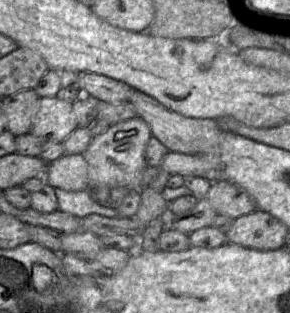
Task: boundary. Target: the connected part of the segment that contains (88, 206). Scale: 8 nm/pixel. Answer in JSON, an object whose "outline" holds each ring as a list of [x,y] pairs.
{"outline":[[[55,188],[58,200],[58,209],[74,216],[84,218],[90,214],[97,214],[105,217],[119,217],[117,209],[104,207],[96,202],[91,190],[66,191]]]}

